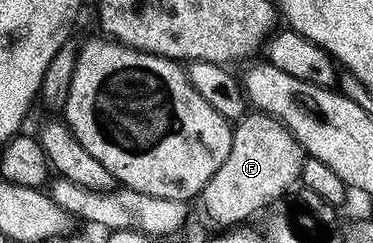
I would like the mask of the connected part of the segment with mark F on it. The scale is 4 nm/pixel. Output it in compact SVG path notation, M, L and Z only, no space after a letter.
M262 112L244 115L232 129L229 156L203 189L206 212L221 224L237 224L251 217L300 181L304 159L302 146L274 117Z

